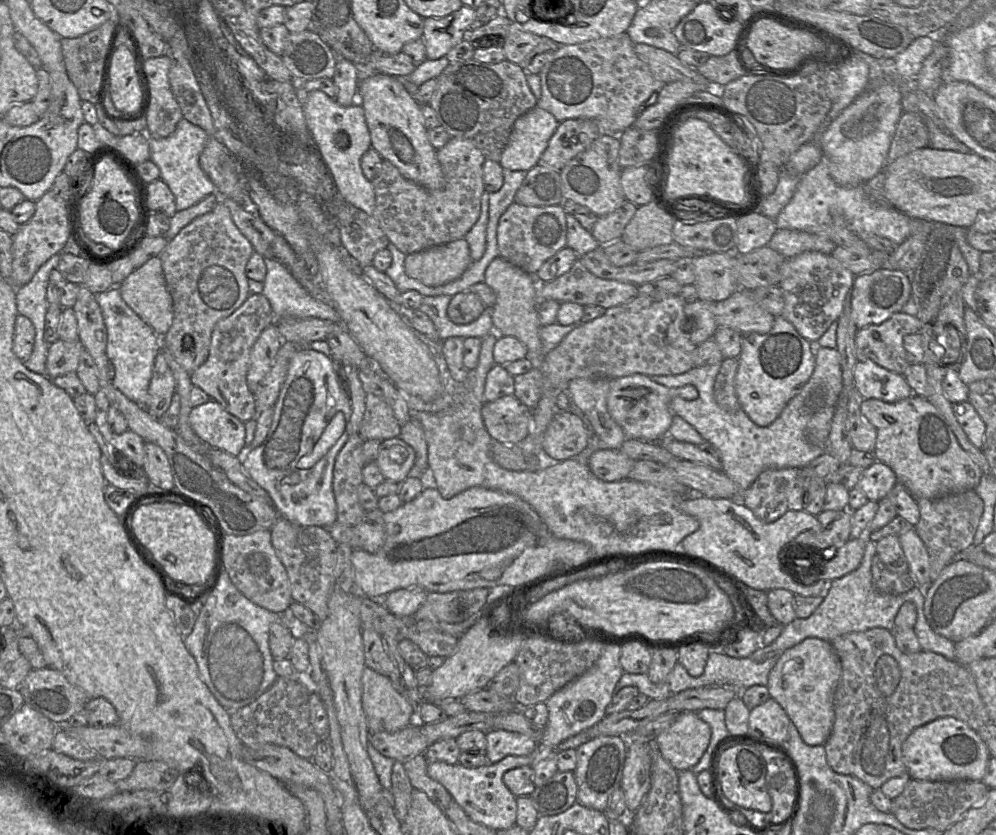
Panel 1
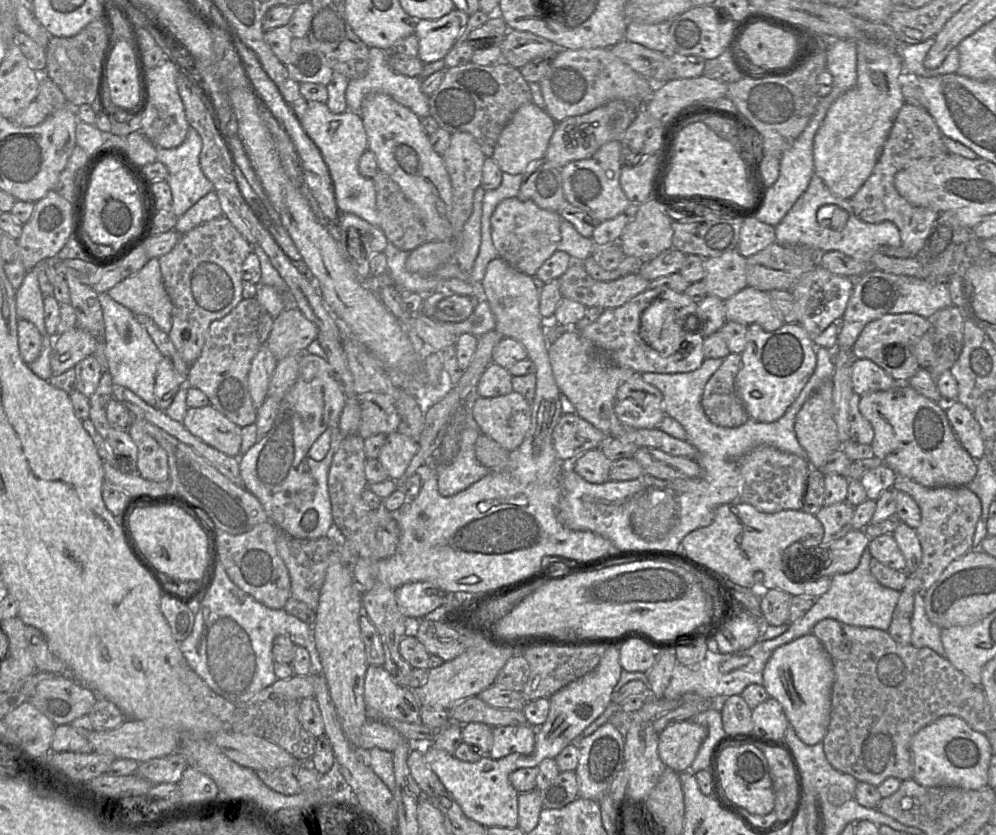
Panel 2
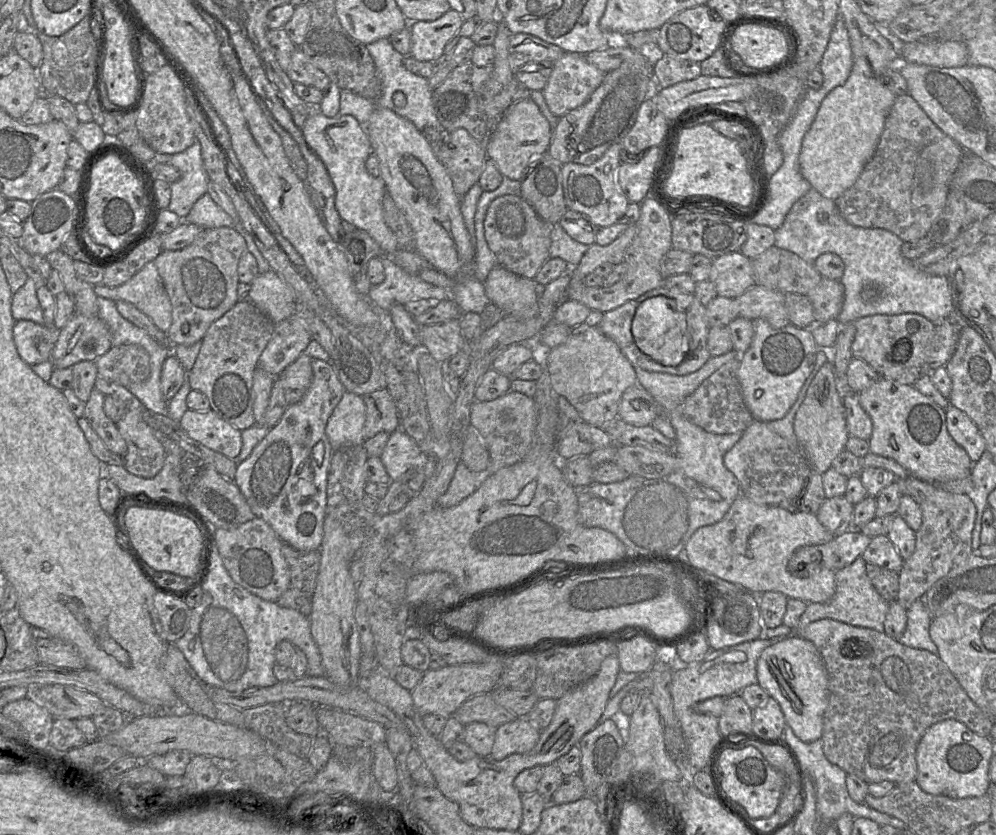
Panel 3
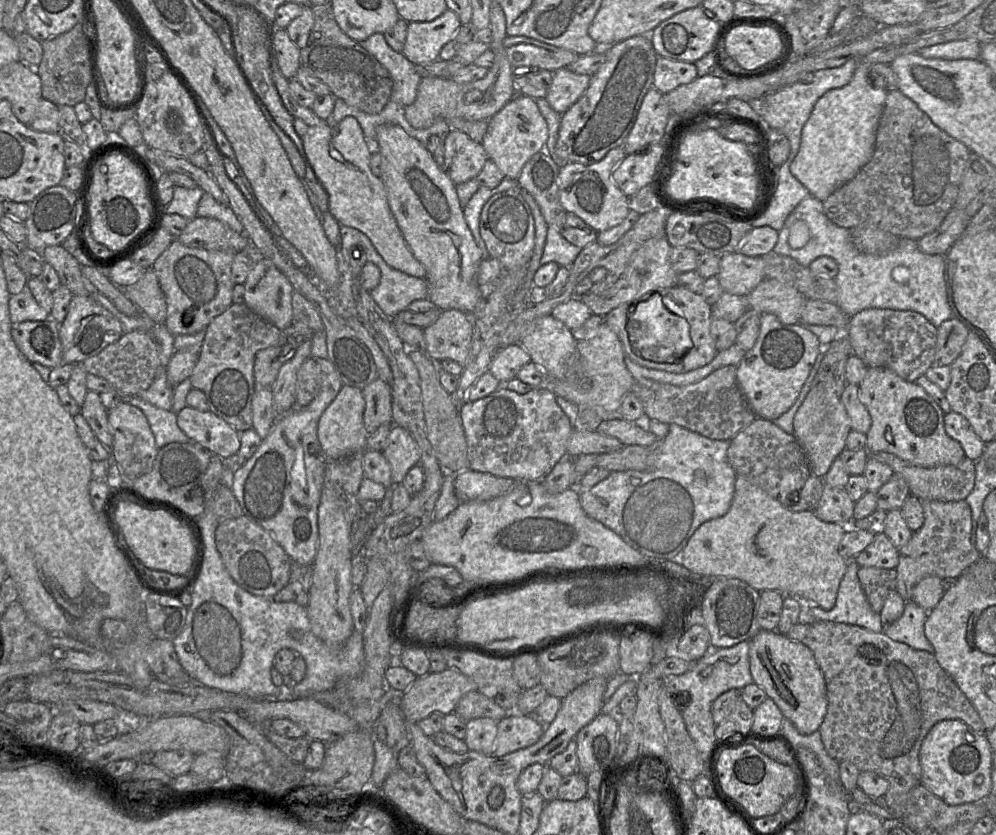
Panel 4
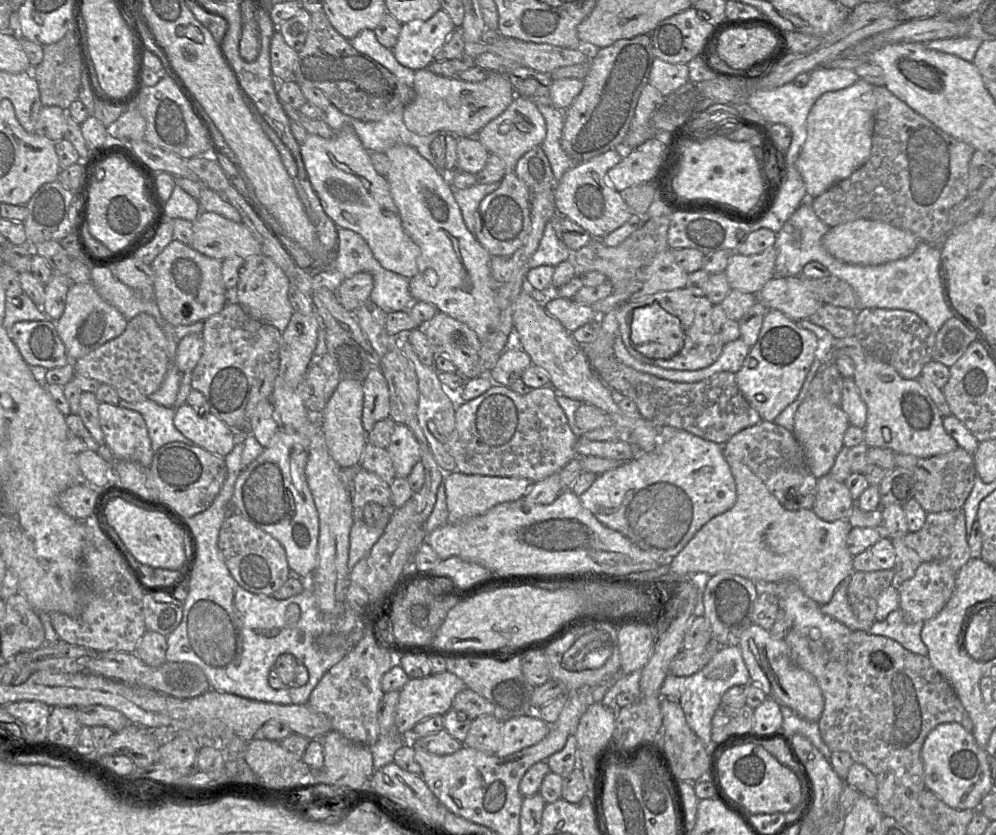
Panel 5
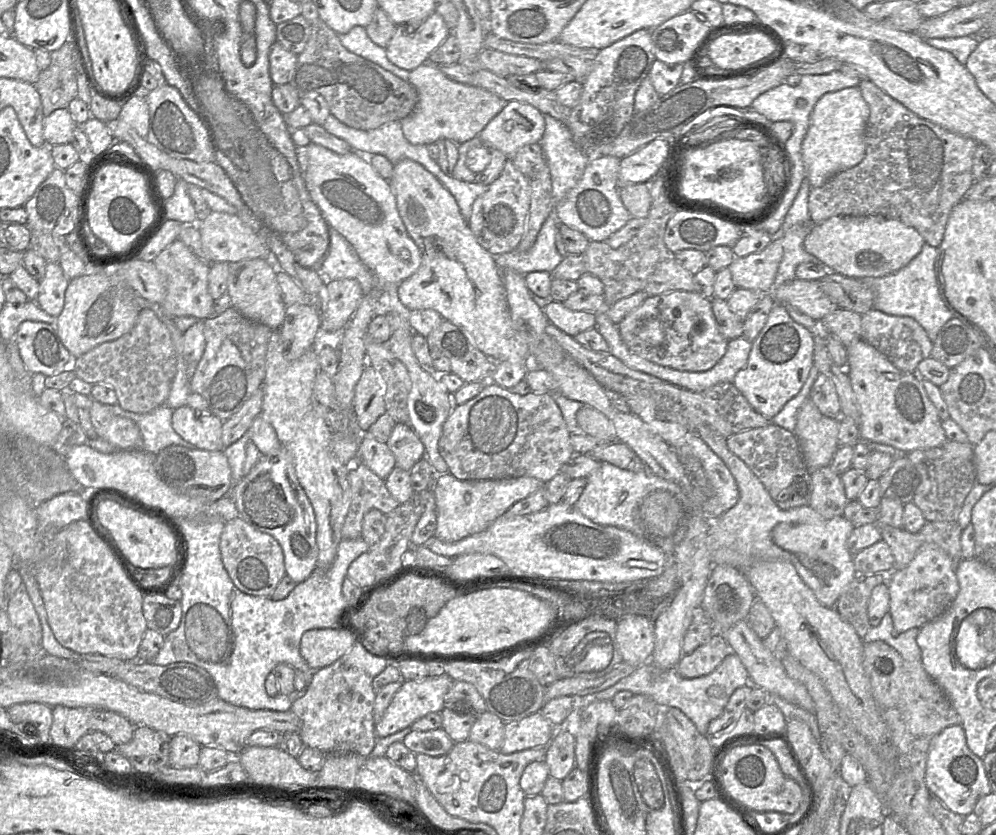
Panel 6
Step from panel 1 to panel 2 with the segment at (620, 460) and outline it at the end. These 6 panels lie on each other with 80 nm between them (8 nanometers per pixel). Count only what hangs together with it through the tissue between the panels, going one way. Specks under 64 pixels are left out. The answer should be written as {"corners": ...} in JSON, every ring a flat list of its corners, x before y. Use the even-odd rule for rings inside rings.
{"corners":[[601,448,592,449,574,458,573,470,586,481,601,484,609,480,612,465]]}

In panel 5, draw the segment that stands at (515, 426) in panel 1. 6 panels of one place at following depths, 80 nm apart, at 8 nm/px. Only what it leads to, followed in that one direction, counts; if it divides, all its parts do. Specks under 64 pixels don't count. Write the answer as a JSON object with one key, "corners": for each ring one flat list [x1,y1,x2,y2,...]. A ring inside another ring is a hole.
{"corners":[[494,384,482,395,459,402,455,428,445,449,454,458,457,472,539,482,565,467,576,455,576,435,556,401,557,391,547,385,520,395]]}

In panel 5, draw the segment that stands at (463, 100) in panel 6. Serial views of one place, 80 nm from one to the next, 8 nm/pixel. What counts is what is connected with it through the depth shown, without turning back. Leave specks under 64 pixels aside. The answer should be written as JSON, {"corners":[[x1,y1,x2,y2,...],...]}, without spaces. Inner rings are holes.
{"corners":[[426,68,415,71,415,97,404,108,403,121,408,130,424,136,445,131,455,137,473,137,491,120,499,116,513,101,516,91,508,75,494,72,481,82,465,82,458,78,438,76]]}

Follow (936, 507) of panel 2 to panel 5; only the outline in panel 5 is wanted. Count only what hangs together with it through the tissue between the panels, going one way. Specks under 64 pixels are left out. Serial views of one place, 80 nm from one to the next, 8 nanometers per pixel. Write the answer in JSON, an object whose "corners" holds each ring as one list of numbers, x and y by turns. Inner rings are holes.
{"corners":[[962,508,936,513,927,513,926,521,917,532,907,532,905,535,891,539,895,549,894,578,892,585,912,578,917,568,925,562,941,563,955,572,971,559,966,533,965,513]]}

